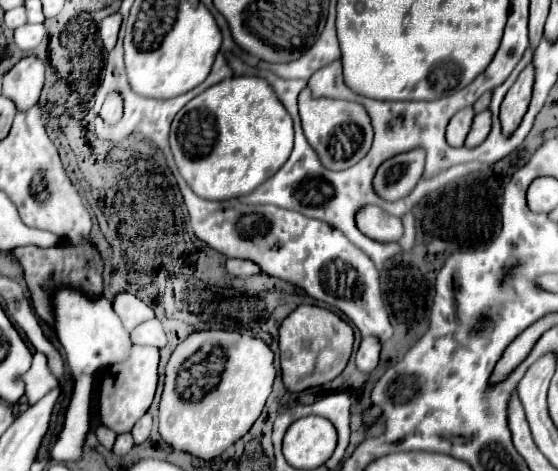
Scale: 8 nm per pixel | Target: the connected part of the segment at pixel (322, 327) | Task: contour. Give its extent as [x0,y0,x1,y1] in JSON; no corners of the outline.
[280,305,352,391]

